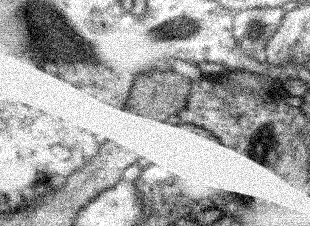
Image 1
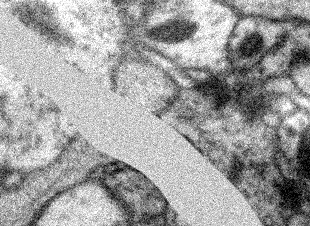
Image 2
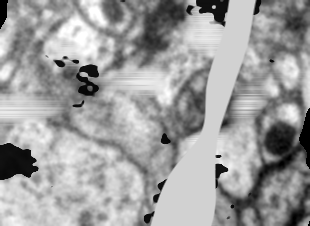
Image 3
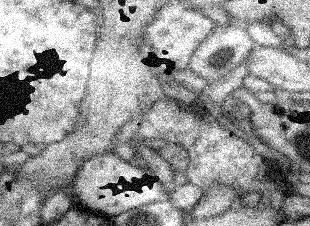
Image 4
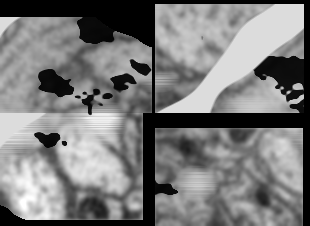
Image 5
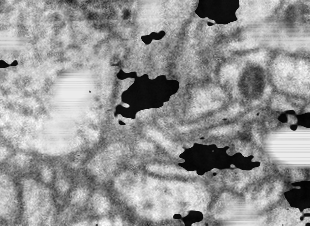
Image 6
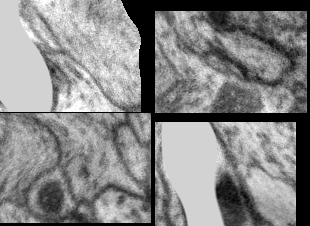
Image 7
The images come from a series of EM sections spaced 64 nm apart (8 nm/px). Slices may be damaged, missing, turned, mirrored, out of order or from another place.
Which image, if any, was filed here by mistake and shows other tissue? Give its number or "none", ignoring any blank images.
7

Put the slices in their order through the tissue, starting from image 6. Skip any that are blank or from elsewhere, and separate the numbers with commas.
6, 5, 4, 3, 2, 1

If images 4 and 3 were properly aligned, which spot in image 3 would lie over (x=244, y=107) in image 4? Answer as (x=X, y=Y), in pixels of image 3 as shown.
(x=173, y=0)

